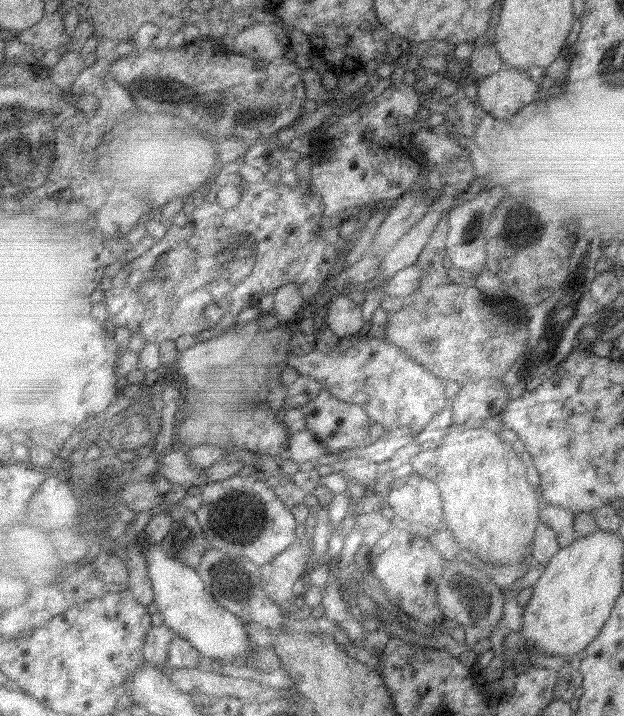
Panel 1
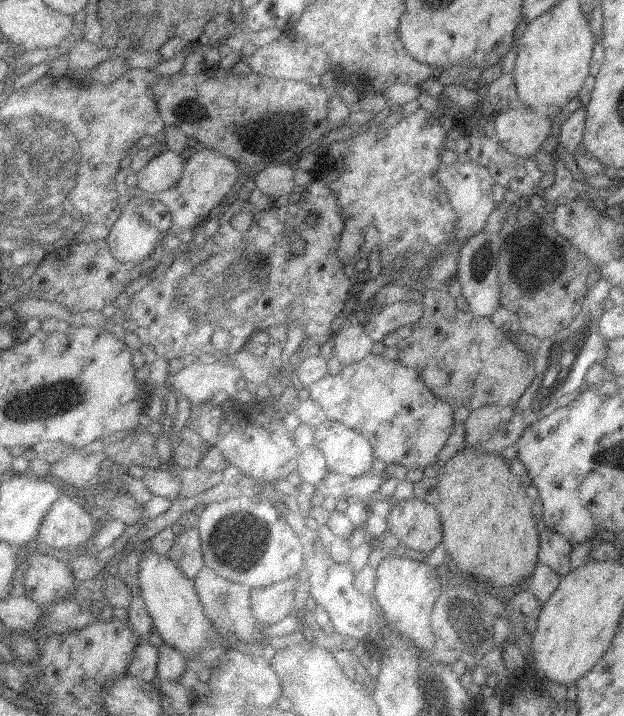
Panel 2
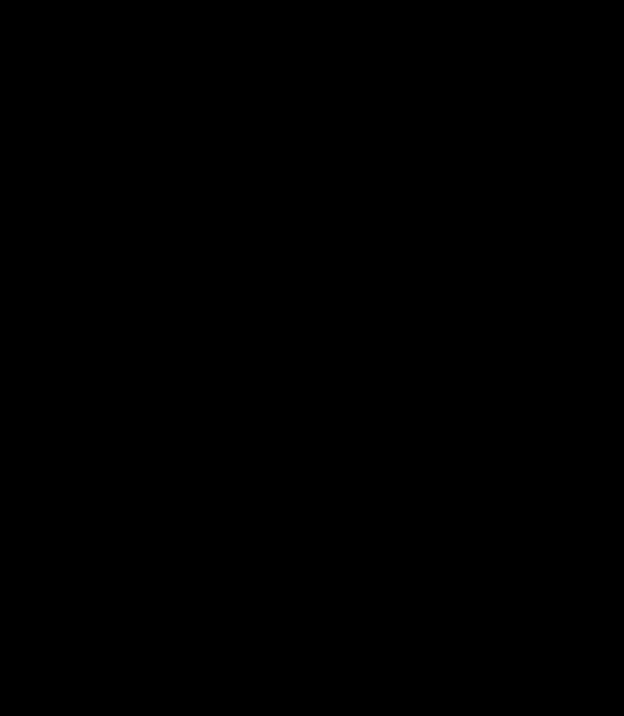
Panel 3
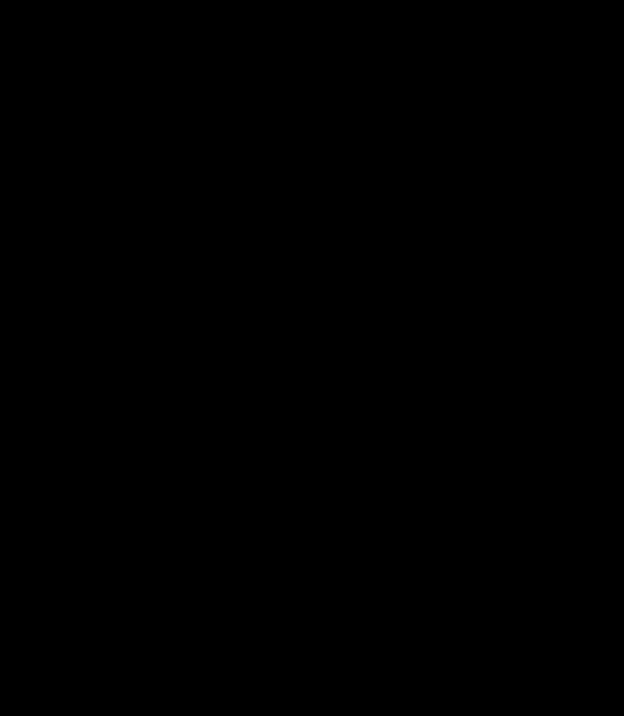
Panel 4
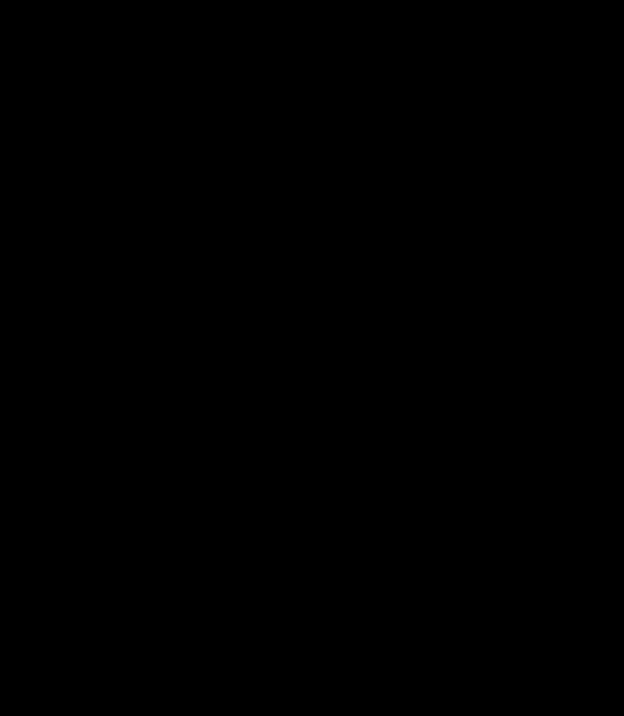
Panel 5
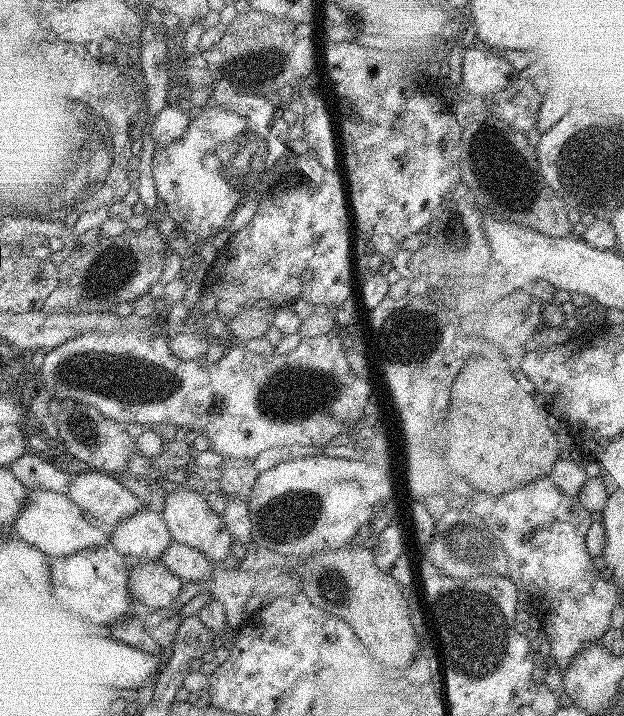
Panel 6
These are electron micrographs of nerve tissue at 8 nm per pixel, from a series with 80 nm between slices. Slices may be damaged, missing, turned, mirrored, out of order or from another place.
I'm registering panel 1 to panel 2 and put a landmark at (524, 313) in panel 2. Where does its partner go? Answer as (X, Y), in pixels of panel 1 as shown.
(514, 281)

